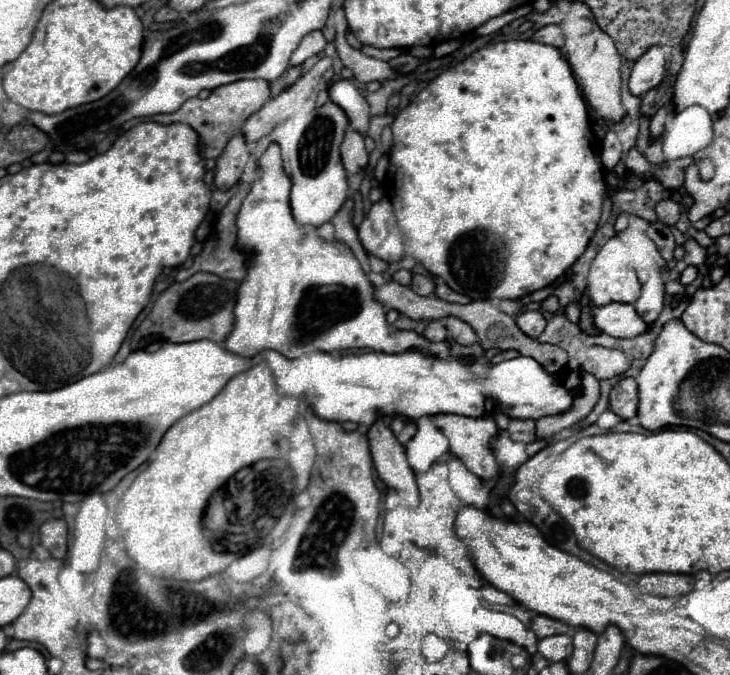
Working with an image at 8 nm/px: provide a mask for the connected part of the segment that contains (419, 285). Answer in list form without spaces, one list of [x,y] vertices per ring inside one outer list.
[[[413,274],[413,282],[411,282],[413,292],[417,292],[419,296],[433,296],[435,294],[435,282],[429,276],[423,274]]]

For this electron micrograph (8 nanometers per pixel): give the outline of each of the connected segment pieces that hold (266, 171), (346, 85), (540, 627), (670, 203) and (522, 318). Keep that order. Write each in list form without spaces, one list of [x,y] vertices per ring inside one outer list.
[[[271,142],[271,144],[269,144],[269,148],[267,148],[267,150],[263,152],[263,156],[259,158],[257,166],[259,166],[259,178],[251,184],[251,190],[249,190],[249,194],[245,196],[245,200],[243,200],[243,204],[241,204],[241,210],[239,210],[239,214],[237,214],[237,246],[235,246],[235,248],[241,250],[243,254],[249,254],[249,258],[247,258],[247,276],[243,278],[243,282],[241,282],[239,288],[237,288],[237,302],[235,302],[235,310],[233,310],[235,322],[233,322],[231,334],[225,338],[225,344],[223,344],[225,350],[231,352],[231,354],[237,354],[237,356],[257,356],[257,354],[261,354],[263,350],[277,350],[277,352],[281,352],[283,356],[287,356],[289,360],[301,358],[303,354],[311,354],[311,352],[327,352],[327,354],[331,354],[331,352],[343,352],[343,350],[353,350],[353,348],[367,348],[367,350],[373,350],[373,352],[389,352],[389,354],[401,354],[401,352],[407,352],[407,350],[417,350],[417,352],[421,352],[421,354],[425,354],[425,356],[435,356],[433,350],[431,350],[431,344],[429,344],[421,334],[417,334],[417,332],[413,332],[413,330],[393,330],[393,328],[387,324],[383,304],[377,302],[375,296],[373,296],[373,294],[375,294],[375,286],[371,284],[371,280],[367,278],[367,274],[363,272],[361,264],[357,262],[357,258],[353,256],[351,248],[349,248],[345,242],[341,242],[341,240],[325,240],[323,244],[327,244],[327,246],[323,246],[323,250],[327,250],[329,254],[325,254],[325,256],[319,258],[319,272],[317,272],[315,268],[309,268],[309,270],[307,270],[307,266],[303,266],[303,274],[301,274],[301,268],[299,268],[299,264],[297,264],[297,258],[295,258],[295,254],[289,250],[289,246],[287,246],[287,242],[285,242],[285,238],[295,238],[295,236],[299,238],[299,236],[301,236],[301,226],[295,222],[295,218],[293,218],[293,214],[291,214],[291,204],[289,204],[291,178],[289,178],[287,172],[283,170],[281,148],[279,148],[277,142]]]
[[[339,80],[331,84],[329,96],[347,112],[351,126],[357,128],[357,132],[365,134],[369,128],[369,104],[365,102],[363,92],[357,86],[353,86],[351,80]]]
[[[535,616],[533,622],[531,622],[531,630],[535,632],[535,636],[539,640],[543,640],[545,636],[553,636],[553,634],[561,634],[561,632],[569,632],[569,626],[559,622],[559,620],[553,620],[553,618],[547,618],[547,616]]]
[[[669,198],[669,200],[661,200],[655,210],[657,210],[659,222],[663,222],[663,224],[667,224],[667,226],[675,226],[677,220],[679,220],[679,216],[681,216],[679,204],[677,204],[675,200],[671,200],[671,198]]]
[[[527,310],[527,312],[519,314],[515,320],[517,320],[517,326],[531,338],[539,338],[547,324],[547,320],[543,318],[543,314],[539,310]]]

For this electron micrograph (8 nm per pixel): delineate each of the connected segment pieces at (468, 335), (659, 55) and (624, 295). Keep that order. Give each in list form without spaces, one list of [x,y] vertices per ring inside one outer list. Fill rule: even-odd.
[[[445,318],[445,328],[449,330],[451,338],[461,344],[461,346],[471,346],[477,342],[477,336],[473,332],[473,328],[469,324],[465,324],[463,320],[457,318]]]
[[[651,46],[633,66],[629,90],[635,96],[643,96],[651,88],[659,86],[663,76],[665,76],[665,54],[659,46]]]
[[[613,236],[595,256],[589,270],[588,296],[595,306],[611,302],[633,304],[641,294],[637,272],[629,266],[625,244]]]

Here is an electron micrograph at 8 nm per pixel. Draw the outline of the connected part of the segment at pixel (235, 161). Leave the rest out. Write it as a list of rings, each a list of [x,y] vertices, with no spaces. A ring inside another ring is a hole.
[[[237,134],[229,140],[229,144],[225,146],[225,152],[217,158],[215,186],[223,192],[235,186],[243,174],[247,160],[249,160],[249,152],[245,146],[245,138],[243,134]]]

